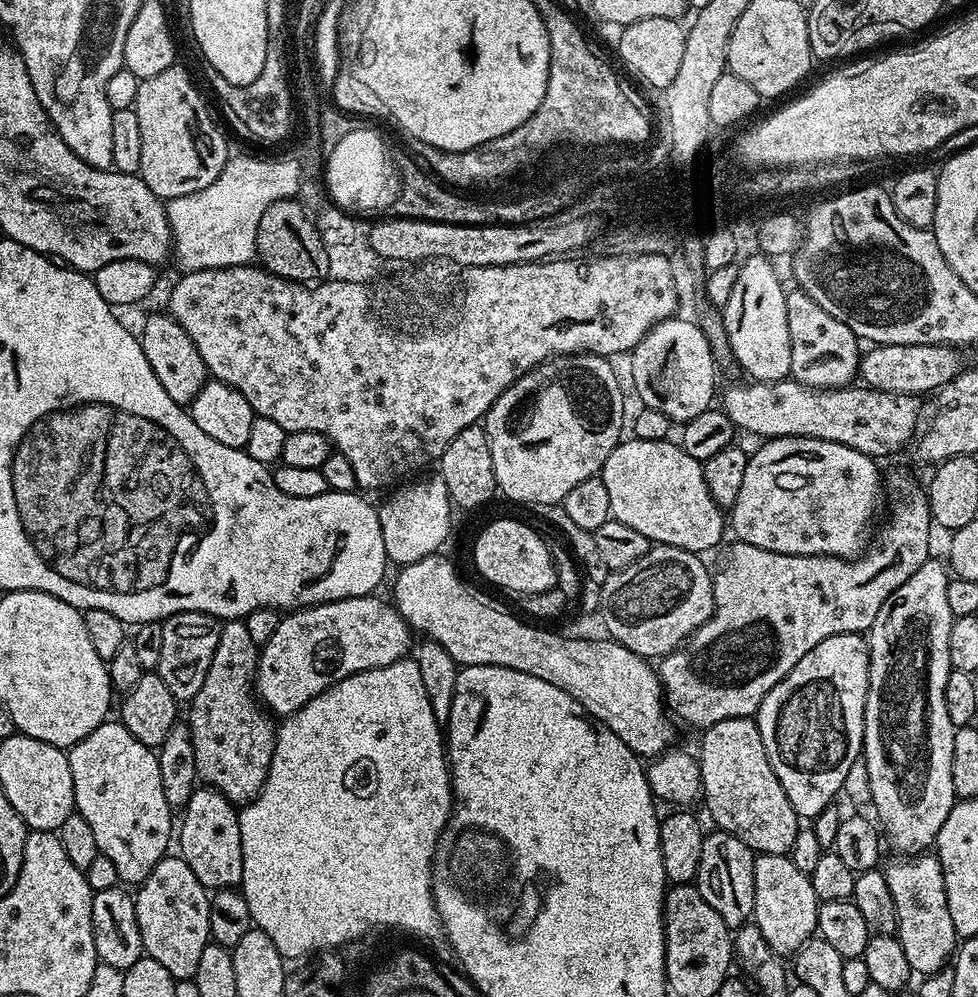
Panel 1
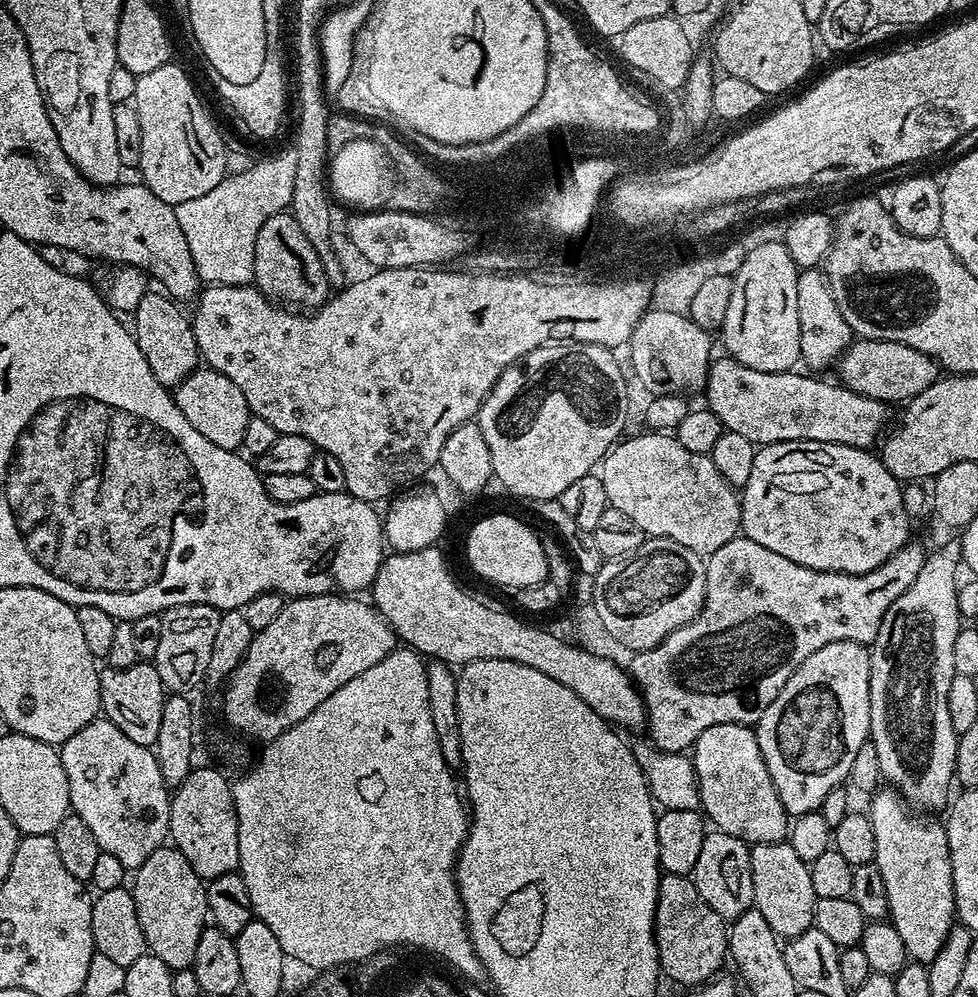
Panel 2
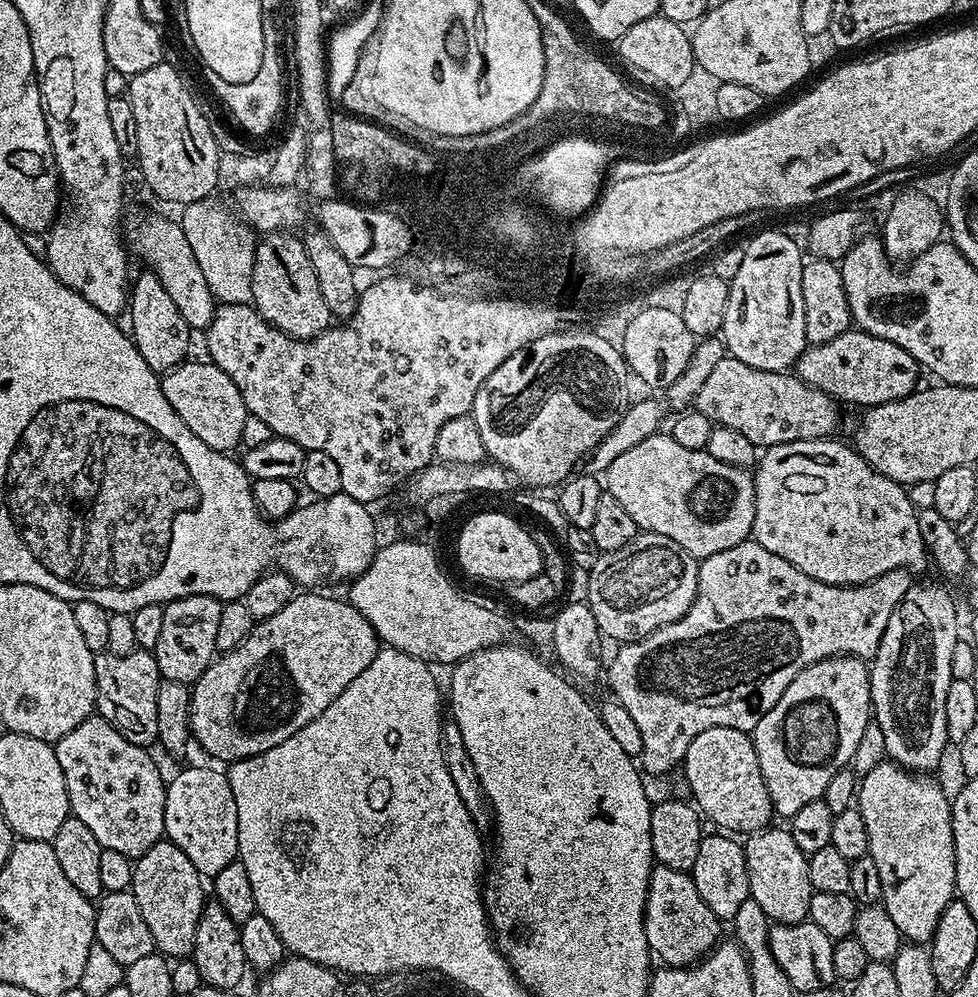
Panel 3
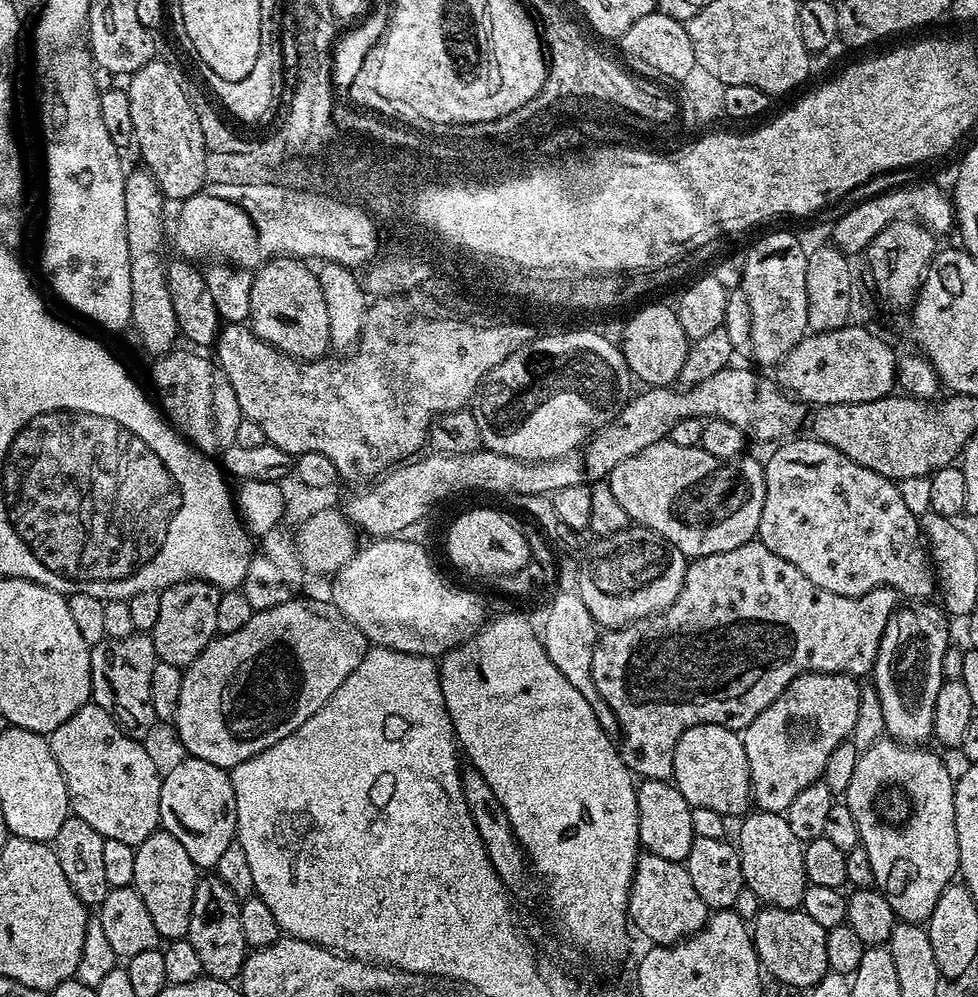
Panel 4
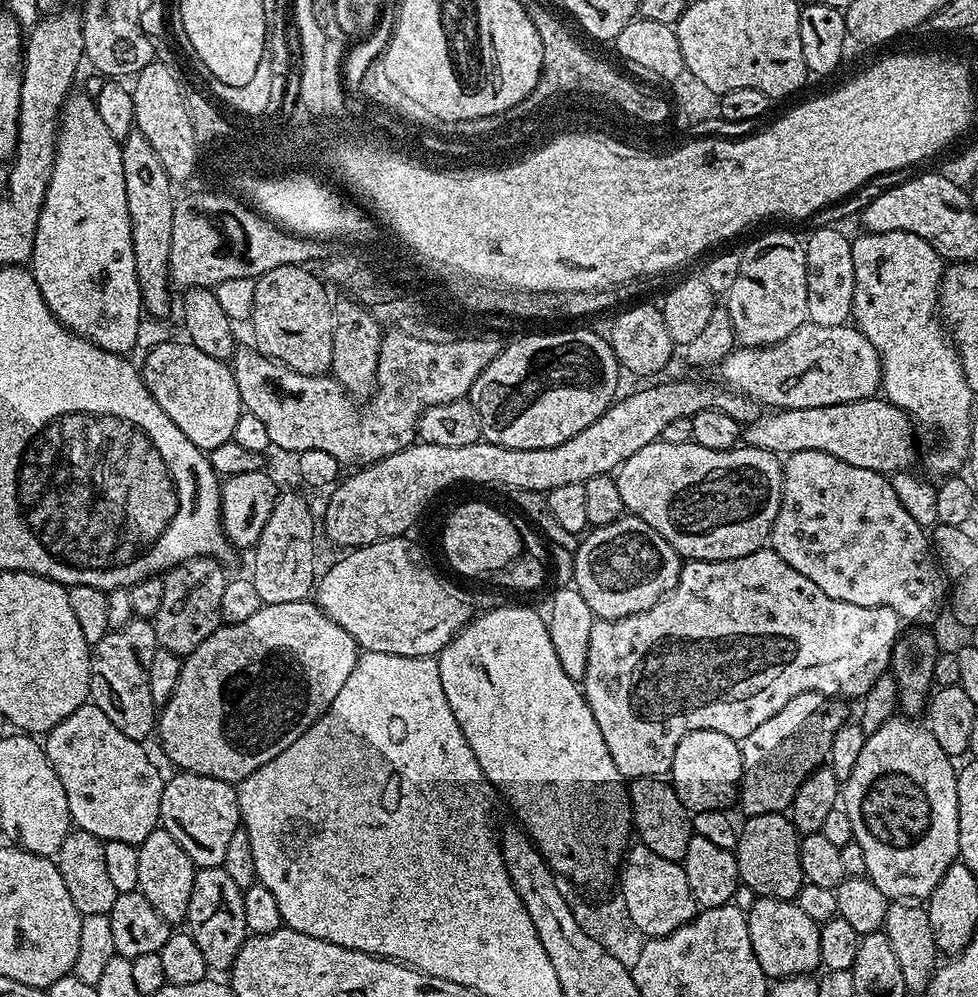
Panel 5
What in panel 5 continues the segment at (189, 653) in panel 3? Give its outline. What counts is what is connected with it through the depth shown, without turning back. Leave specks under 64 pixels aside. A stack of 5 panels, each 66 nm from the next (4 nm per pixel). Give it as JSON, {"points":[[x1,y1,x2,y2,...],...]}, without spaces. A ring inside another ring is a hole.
{"points":[[201,558,168,569,162,606,158,606,158,614,154,618,156,643,159,647,183,658,202,646,202,642,206,642,206,638,210,638,210,634,221,627,222,592,226,590,229,577,224,576,223,570,216,563,215,559]]}

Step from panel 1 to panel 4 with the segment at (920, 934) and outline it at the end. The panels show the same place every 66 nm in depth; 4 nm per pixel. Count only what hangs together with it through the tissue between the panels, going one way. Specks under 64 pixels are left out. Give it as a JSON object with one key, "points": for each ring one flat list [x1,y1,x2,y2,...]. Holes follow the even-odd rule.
{"points":[[891,738,878,741,874,746,859,753,857,766,854,767,854,776,850,780,850,786,846,793,846,803,850,814,854,814,854,822,858,822,861,845,866,850,866,854,870,854,870,867,873,868,876,879,875,887,884,893,886,902,890,902,896,917,909,924,924,924,927,921,928,916,934,910,934,904,942,895,942,890,946,890,946,886,957,879,960,871,960,851,958,850,958,834,954,818,954,794,956,793,954,776,951,776,947,766,934,753,927,752,928,750,924,746,899,744]]}

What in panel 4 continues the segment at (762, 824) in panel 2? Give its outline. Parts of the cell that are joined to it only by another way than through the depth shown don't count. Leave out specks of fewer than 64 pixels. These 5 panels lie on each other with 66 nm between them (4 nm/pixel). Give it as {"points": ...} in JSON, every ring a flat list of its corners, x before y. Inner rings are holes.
{"points":[[699,724,686,730,674,752,671,779,682,798,696,810,705,808,720,816,743,817,753,803,750,762,741,733,731,728]]}

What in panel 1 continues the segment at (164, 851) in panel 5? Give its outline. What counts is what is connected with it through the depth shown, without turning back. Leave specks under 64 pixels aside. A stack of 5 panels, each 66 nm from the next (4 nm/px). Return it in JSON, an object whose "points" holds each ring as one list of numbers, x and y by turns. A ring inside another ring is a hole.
{"points":[[166,854,150,870,148,877,138,885,134,892,136,901,136,917,138,918,138,934,142,934,143,955,154,958,159,962,175,980,193,979,198,970,198,962,202,959,202,950,210,943,212,931,210,930,210,899,209,889,190,870,183,856,179,854]]}

